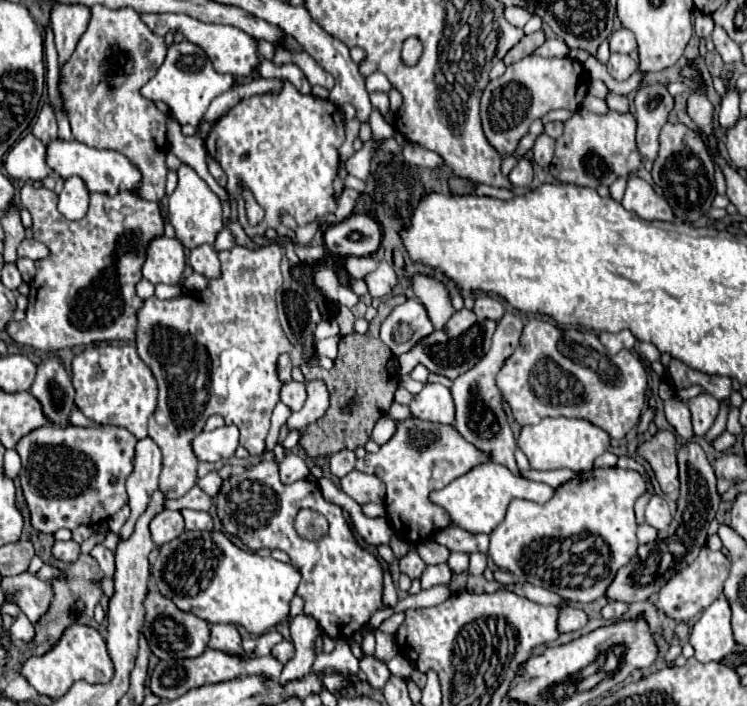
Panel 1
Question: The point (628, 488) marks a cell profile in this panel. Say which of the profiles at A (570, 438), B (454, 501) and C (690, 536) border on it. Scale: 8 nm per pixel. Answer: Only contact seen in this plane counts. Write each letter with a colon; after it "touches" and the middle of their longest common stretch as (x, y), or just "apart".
A: touches (585, 471)
B: touches (525, 500)
C: touches (620, 568)

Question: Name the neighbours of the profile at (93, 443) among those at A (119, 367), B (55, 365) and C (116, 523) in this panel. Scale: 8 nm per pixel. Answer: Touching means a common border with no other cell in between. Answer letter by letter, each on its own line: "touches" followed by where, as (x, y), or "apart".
A: touches (119, 426)
B: touches (58, 424)
C: touches (114, 513)

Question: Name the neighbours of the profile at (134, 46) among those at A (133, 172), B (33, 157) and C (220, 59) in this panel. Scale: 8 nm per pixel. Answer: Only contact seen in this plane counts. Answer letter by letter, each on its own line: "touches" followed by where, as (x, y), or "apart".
A: touches (119, 152)
B: apart
C: touches (149, 27)

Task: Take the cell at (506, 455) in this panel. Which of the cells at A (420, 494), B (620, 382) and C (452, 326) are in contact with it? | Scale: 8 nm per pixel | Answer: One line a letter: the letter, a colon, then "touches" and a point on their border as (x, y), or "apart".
A: touches (470, 442)
B: touches (505, 359)
C: touches (483, 357)

